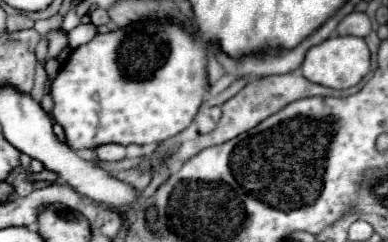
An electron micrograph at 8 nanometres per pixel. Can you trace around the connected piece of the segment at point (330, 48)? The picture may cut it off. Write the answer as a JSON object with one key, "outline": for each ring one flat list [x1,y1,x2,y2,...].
{"outline":[[330,37,326,41,322,41,320,45,314,45,302,63,302,75,306,79,310,79,312,83,330,87,330,89,348,89,352,85,356,85,368,71,370,71,370,51,364,43,364,39,360,37]]}

